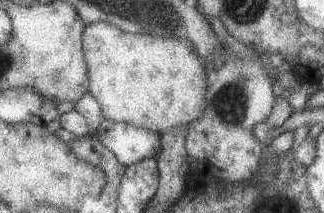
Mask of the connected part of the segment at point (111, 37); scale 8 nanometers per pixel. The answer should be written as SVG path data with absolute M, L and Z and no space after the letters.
M106 22L84 26L82 51L88 76L88 92L97 100L101 116L115 122L126 122L137 128L162 133L173 126L188 127L201 118L205 110L208 81L204 62L185 38L163 38L147 33L123 32Z

